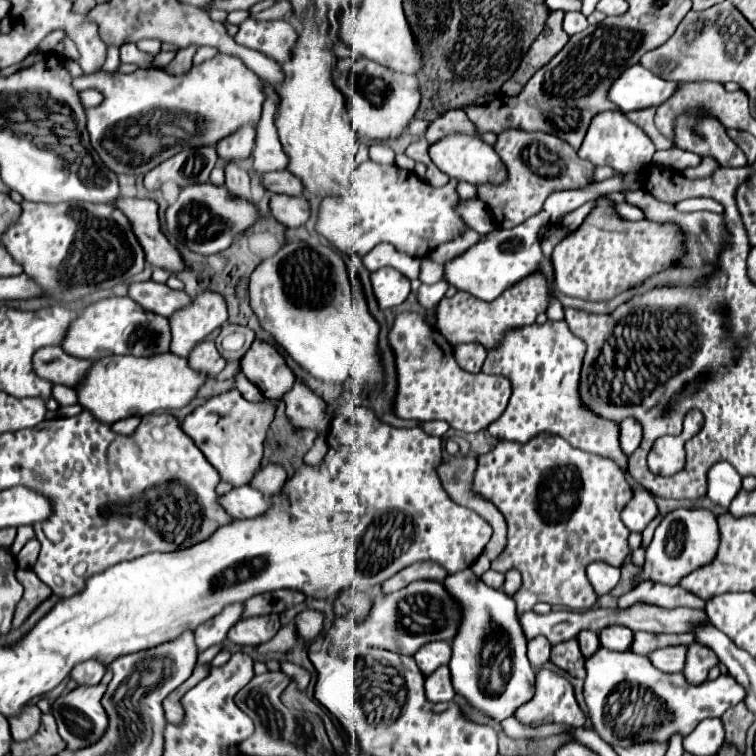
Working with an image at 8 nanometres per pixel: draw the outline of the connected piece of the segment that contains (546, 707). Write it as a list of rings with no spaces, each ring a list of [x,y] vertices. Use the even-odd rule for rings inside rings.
[[[547,668],[537,670],[537,678],[535,678],[535,696],[525,702],[523,706],[519,706],[513,714],[521,724],[525,726],[541,726],[541,724],[569,724],[573,727],[583,727],[585,722],[585,714],[579,708],[577,700],[575,700],[575,690],[571,686],[571,682],[567,678],[563,678],[557,672],[551,672]]]

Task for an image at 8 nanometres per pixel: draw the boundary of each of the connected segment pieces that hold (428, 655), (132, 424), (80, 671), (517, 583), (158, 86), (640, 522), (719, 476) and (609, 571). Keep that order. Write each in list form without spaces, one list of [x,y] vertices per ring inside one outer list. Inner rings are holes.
[[[431,642],[423,648],[417,650],[417,654],[413,656],[415,662],[419,664],[421,672],[425,676],[429,676],[431,672],[435,672],[439,666],[449,664],[451,658],[451,646],[447,642]]]
[[[127,418],[127,420],[121,420],[121,422],[117,422],[117,424],[113,424],[113,428],[119,432],[119,434],[133,434],[135,432],[135,428],[137,428],[137,424],[141,422],[141,418]]]
[[[87,660],[83,664],[77,664],[71,670],[71,678],[79,684],[79,686],[97,686],[101,682],[101,678],[105,676],[105,666],[97,660]]]
[[[517,570],[507,572],[507,574],[505,574],[505,586],[503,586],[503,592],[505,592],[507,596],[515,596],[519,588],[521,588],[521,576],[519,576],[519,572],[517,572]]]
[[[223,54],[193,66],[185,76],[171,76],[161,68],[149,68],[131,74],[85,74],[73,78],[71,84],[75,88],[95,88],[105,96],[99,106],[87,110],[91,146],[111,172],[135,176],[147,174],[159,162],[175,156],[183,148],[215,146],[223,136],[235,132],[239,124],[247,124],[247,120],[257,122],[265,100],[259,76],[239,58]],[[177,114],[183,116],[181,122],[193,122],[193,126],[189,126],[187,132],[163,132],[165,128],[171,128],[169,120],[177,118]]]
[[[637,488],[633,492],[635,492],[635,496],[621,512],[621,518],[631,532],[643,532],[659,512],[657,512],[657,504],[655,504],[651,492],[647,492],[643,488]]]
[[[719,462],[709,470],[709,492],[707,498],[713,504],[727,508],[741,488],[741,476],[729,462]]]
[[[593,562],[587,568],[587,576],[589,576],[589,582],[595,588],[595,594],[603,596],[617,586],[621,570],[617,566],[607,564],[607,562]]]

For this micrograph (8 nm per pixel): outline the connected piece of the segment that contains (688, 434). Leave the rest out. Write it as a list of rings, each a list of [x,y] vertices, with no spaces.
[[[693,409],[689,411],[685,416],[683,432],[681,434],[689,440],[701,430],[703,422],[703,414],[699,410]]]

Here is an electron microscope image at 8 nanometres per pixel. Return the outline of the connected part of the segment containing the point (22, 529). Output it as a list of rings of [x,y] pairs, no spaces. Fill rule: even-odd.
[[[19,526],[17,528],[17,536],[15,536],[15,542],[13,542],[13,546],[11,546],[11,552],[17,556],[19,552],[21,552],[21,548],[25,546],[25,542],[29,540],[29,538],[33,538],[35,534],[33,534],[33,528],[31,526]]]

